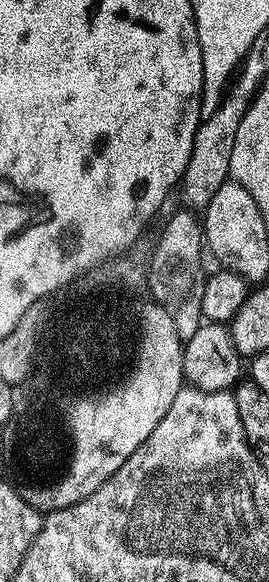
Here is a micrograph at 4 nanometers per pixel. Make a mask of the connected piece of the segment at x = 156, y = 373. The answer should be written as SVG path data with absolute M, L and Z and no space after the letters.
M156 303L145 323L142 360L136 374L114 395L105 400L93 401L90 405L78 407L73 414L73 431L76 432L76 458L72 475L65 478L61 487L49 487L49 491L20 491L23 501L42 513L67 509L95 493L103 481L107 481L151 437L151 429L163 421L163 413L171 409L171 401L180 393L185 374L183 373L183 340L175 333L167 309Z

